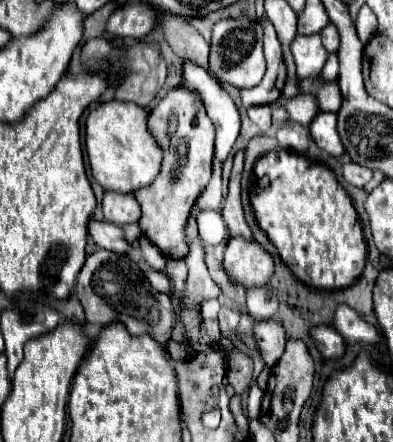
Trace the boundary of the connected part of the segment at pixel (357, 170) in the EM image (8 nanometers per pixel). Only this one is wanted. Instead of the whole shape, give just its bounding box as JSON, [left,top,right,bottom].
[343,163,373,187]

